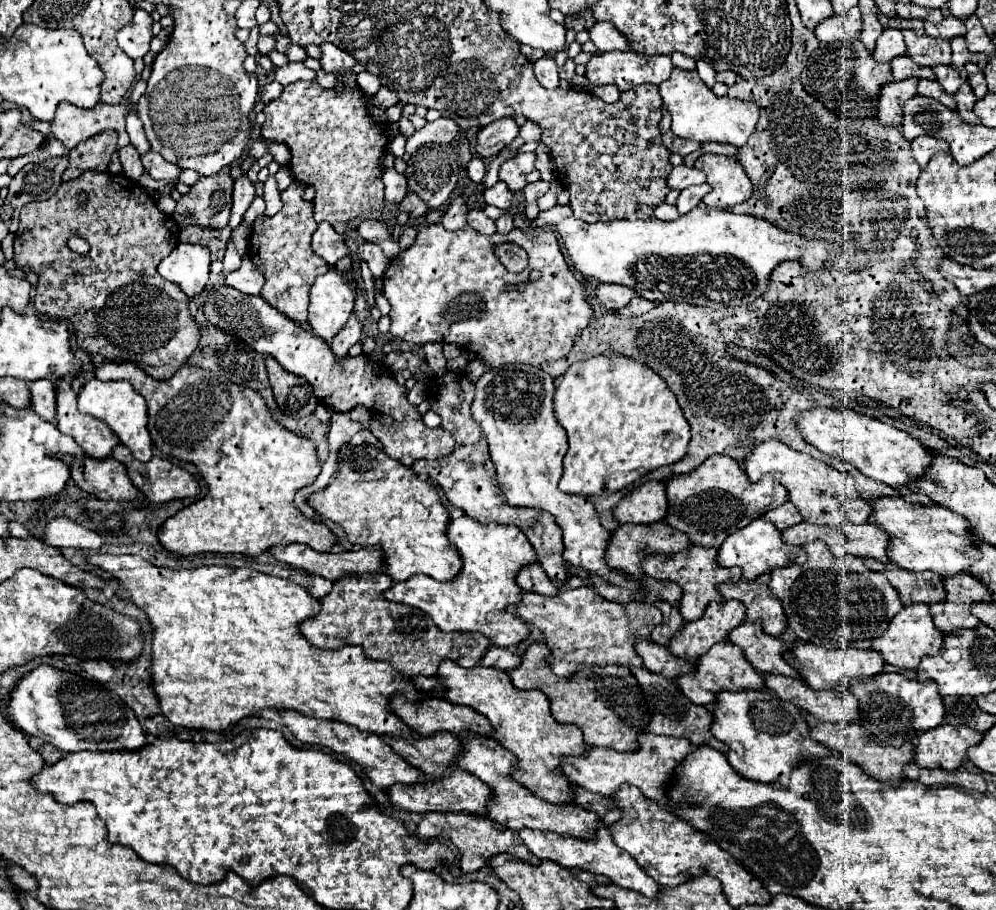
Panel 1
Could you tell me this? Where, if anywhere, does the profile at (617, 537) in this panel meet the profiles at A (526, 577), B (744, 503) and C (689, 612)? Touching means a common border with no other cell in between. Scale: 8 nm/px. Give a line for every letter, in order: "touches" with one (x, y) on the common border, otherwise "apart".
A: apart
B: touches (678, 529)
C: touches (659, 552)

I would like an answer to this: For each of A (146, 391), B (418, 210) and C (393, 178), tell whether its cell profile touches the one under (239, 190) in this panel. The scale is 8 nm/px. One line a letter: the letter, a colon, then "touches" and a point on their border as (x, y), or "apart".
A: apart
B: apart
C: apart

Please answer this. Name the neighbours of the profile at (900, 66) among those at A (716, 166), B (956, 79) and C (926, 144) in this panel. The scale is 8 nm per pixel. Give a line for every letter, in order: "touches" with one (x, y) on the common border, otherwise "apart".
A: apart
B: touches (933, 72)
C: apart

